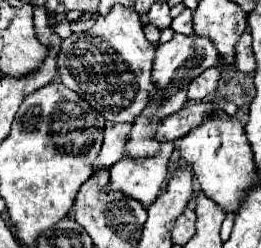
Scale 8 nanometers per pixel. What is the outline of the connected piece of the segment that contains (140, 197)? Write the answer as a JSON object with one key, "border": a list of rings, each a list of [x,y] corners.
{"border":[[[166,141],[164,147],[160,147],[160,155],[156,155],[156,159],[120,159],[110,169],[108,191],[120,191],[122,195],[148,207],[162,191],[168,157],[172,151],[174,143]]]}

